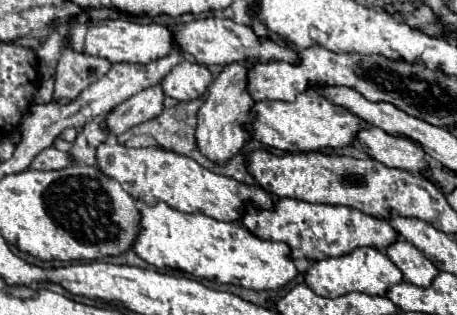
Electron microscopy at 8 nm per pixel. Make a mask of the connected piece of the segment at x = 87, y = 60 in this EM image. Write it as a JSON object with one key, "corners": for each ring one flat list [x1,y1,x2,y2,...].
{"corners":[[66,48,56,66,54,98,74,100,84,88,102,78,110,66,112,64,106,58]]}

